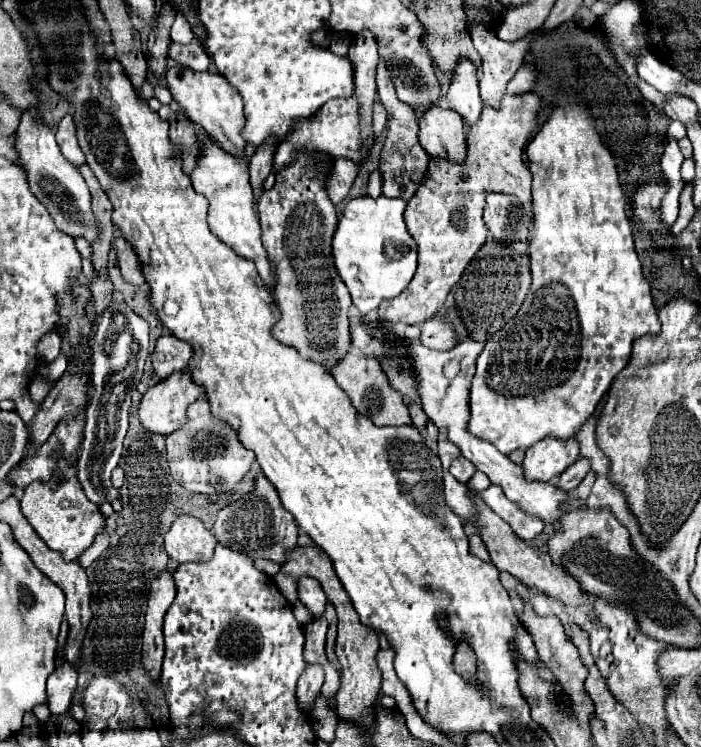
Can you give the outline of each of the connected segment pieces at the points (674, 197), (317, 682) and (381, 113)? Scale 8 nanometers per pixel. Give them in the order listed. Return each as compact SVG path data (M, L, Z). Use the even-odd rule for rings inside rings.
M667 188L665 196L663 196L663 204L661 204L661 220L665 220L665 224L675 224L677 216L679 216L679 194L681 188Z
M309 664L303 670L303 674L297 682L297 700L305 712L309 712L309 708L313 706L313 700L323 686L323 676L325 674L323 674L323 668L319 664Z
M377 102L373 110L373 130L375 130L375 136L379 136L385 130L385 110L381 108L381 102Z

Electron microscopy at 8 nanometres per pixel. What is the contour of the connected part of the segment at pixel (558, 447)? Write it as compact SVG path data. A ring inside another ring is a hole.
M541 440L527 448L523 474L533 482L549 482L577 460L577 440Z

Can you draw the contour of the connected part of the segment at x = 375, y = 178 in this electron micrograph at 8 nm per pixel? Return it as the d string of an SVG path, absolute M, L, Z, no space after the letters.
M377 170L369 176L367 196L369 196L369 198L379 198L379 196L381 196L381 172L377 172Z

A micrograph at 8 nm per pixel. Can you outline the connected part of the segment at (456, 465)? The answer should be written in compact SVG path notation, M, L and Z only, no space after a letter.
M459 456L452 462L449 471L459 482L466 484L475 473L476 468L469 460Z

